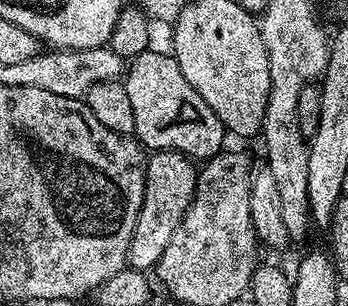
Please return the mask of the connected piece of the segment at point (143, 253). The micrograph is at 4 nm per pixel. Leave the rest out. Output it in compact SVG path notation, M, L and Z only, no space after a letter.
M153 151L147 157L144 166L144 201L128 251L128 264L131 267L152 270L162 258L162 250L166 250L170 234L174 234L174 230L187 214L188 207L192 204L192 195L196 192L198 172L192 167L193 161L183 152Z

